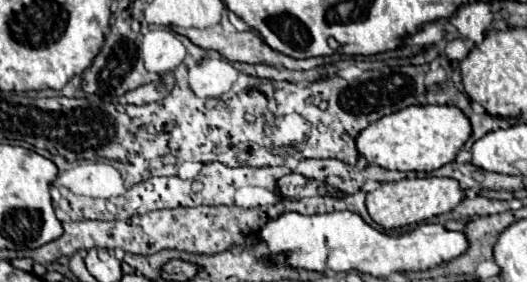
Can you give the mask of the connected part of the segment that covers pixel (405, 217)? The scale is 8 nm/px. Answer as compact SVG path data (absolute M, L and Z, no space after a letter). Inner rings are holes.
M449 177L401 179L393 183L381 183L377 189L367 193L367 211L373 217L373 221L381 225L383 229L395 229L395 227L407 227L407 225L421 223L441 213L449 213L461 203L463 197L465 195L459 183Z

